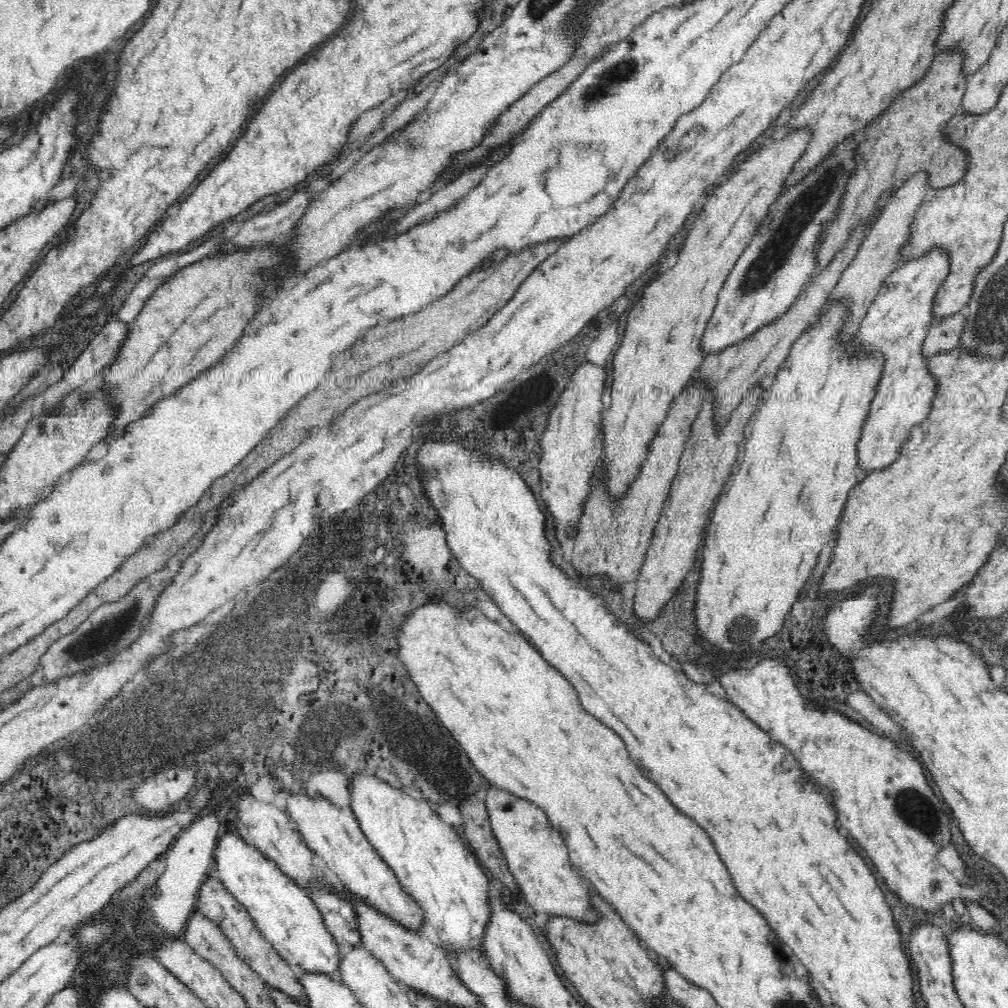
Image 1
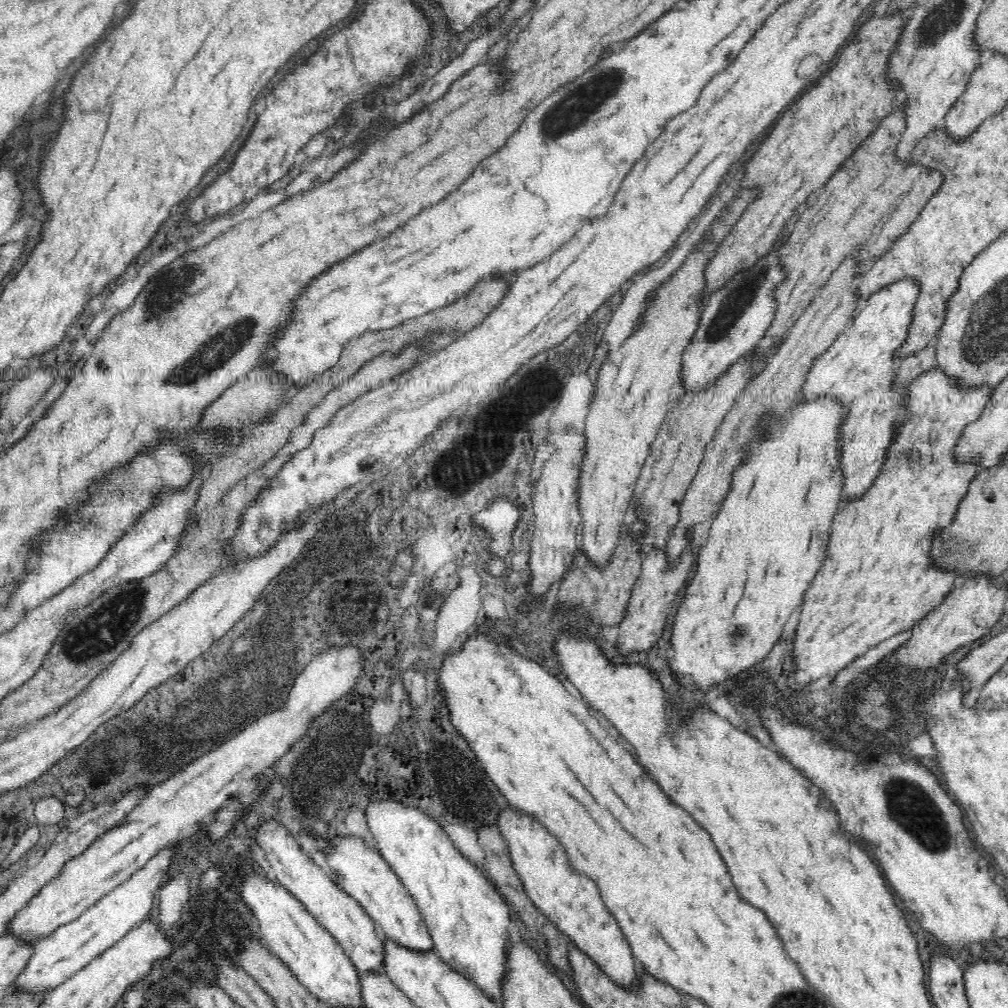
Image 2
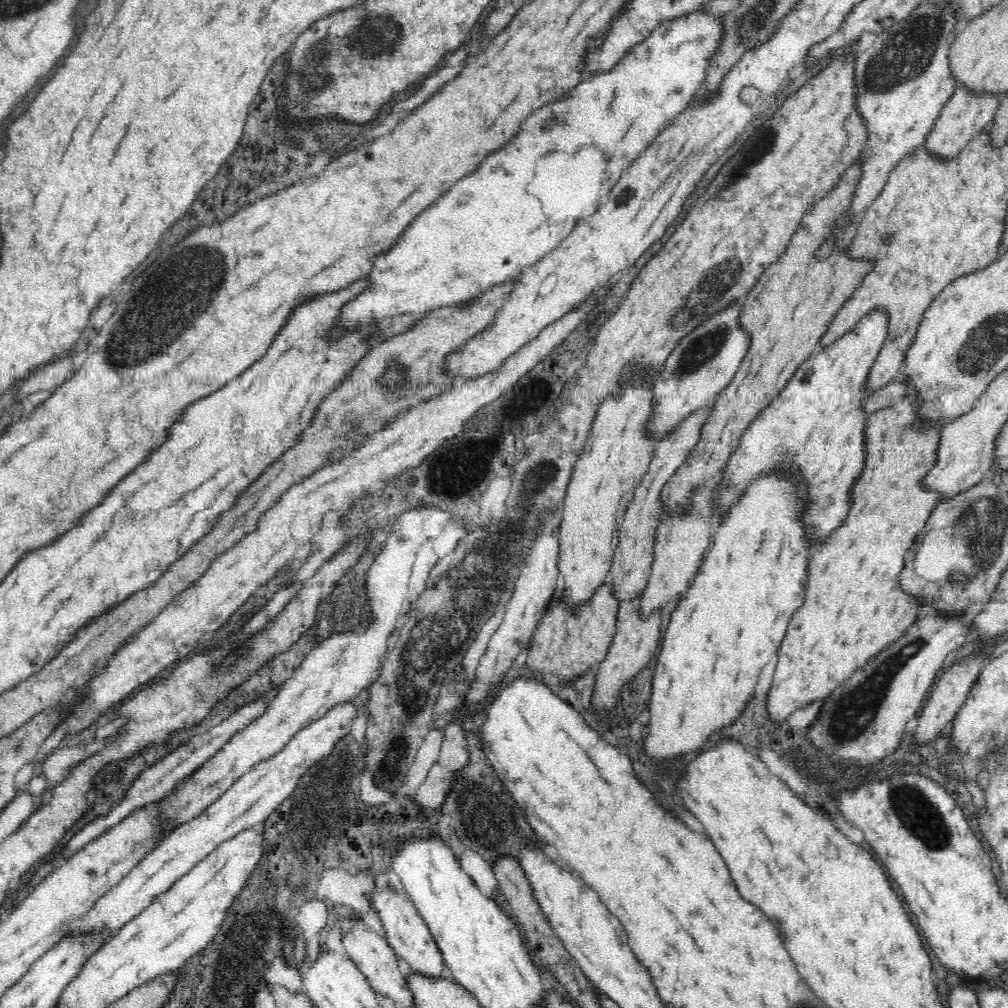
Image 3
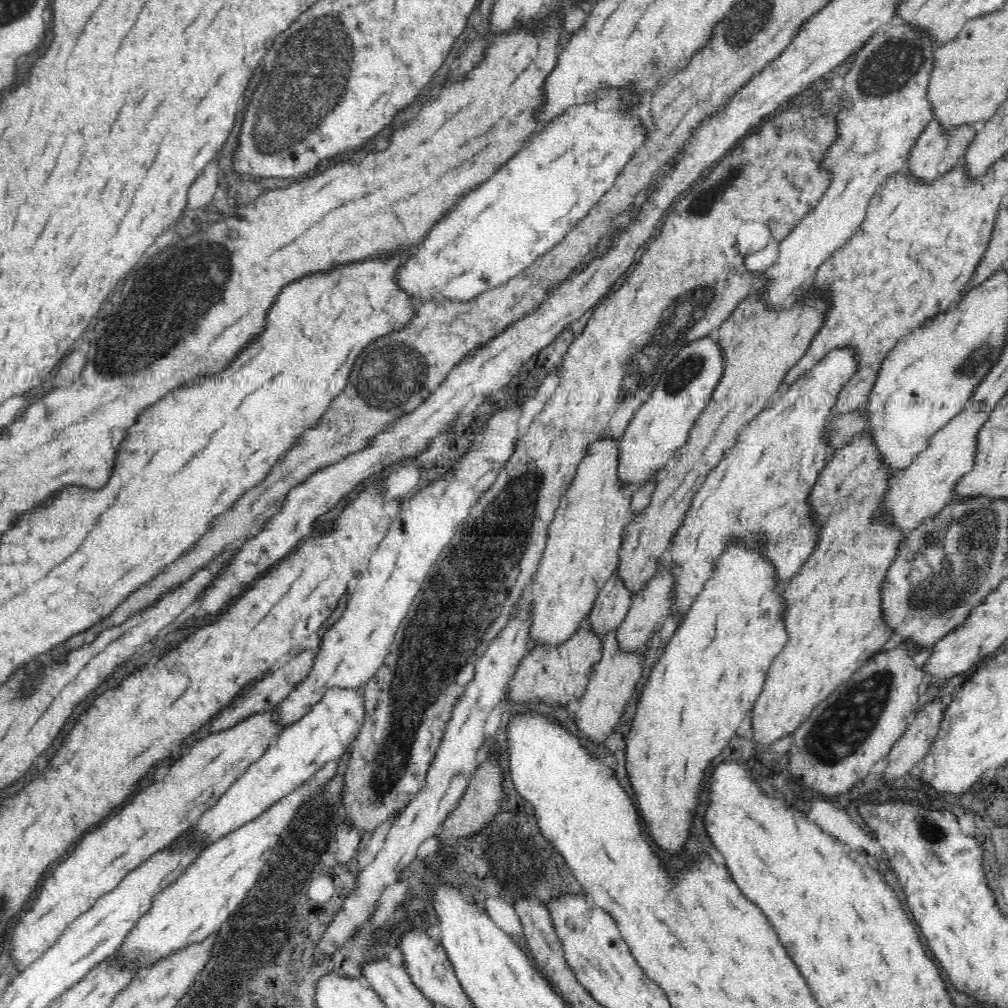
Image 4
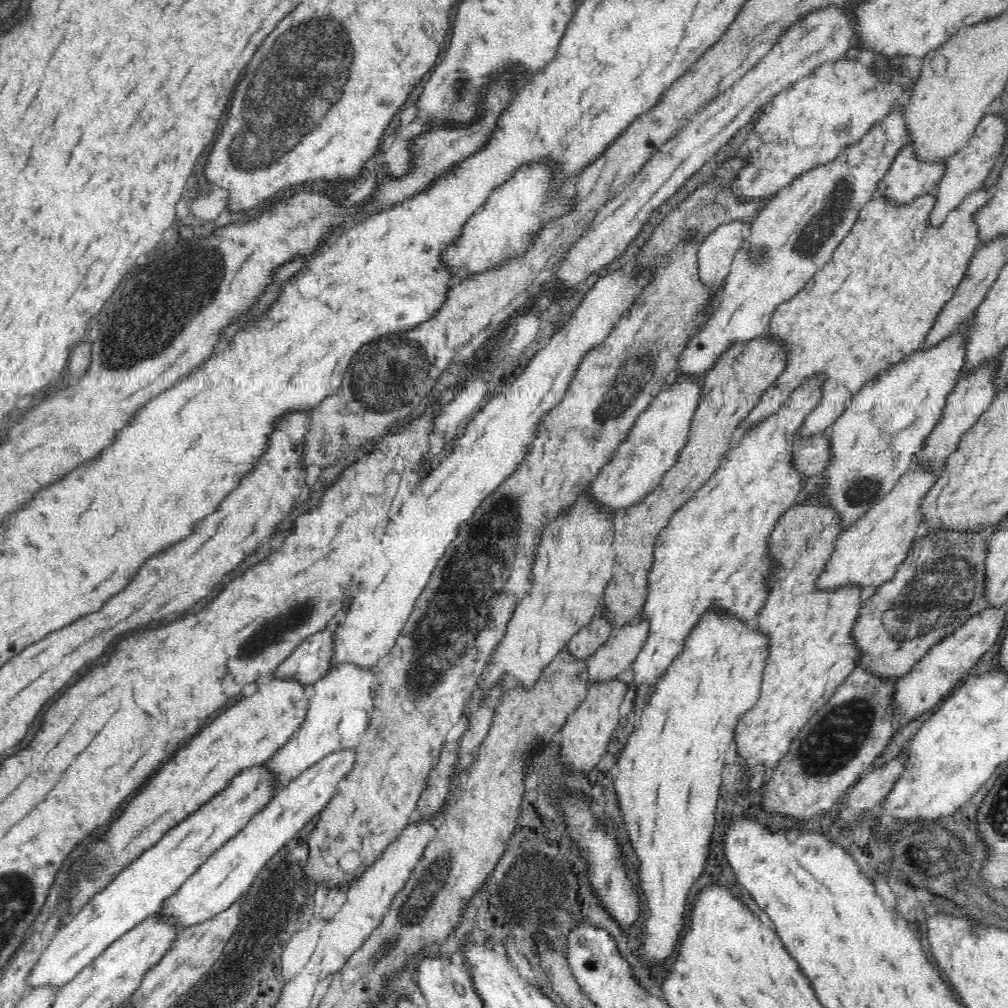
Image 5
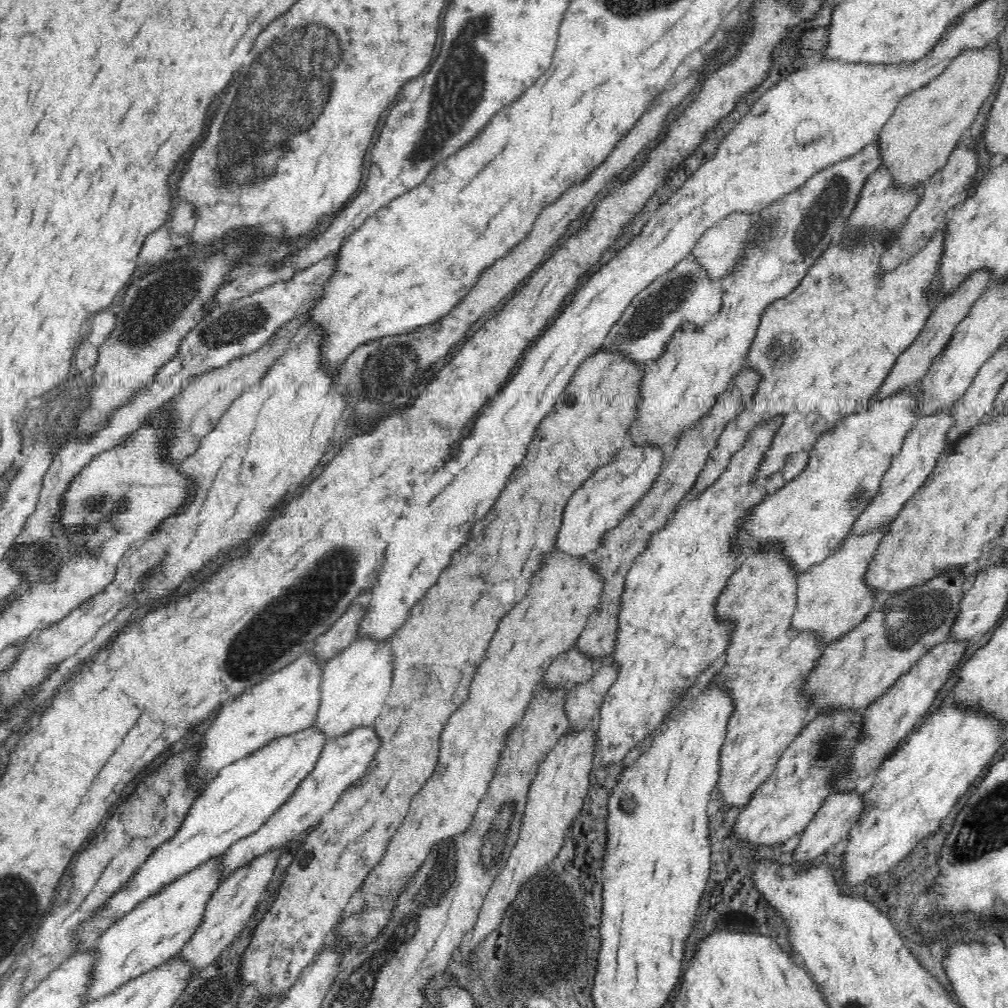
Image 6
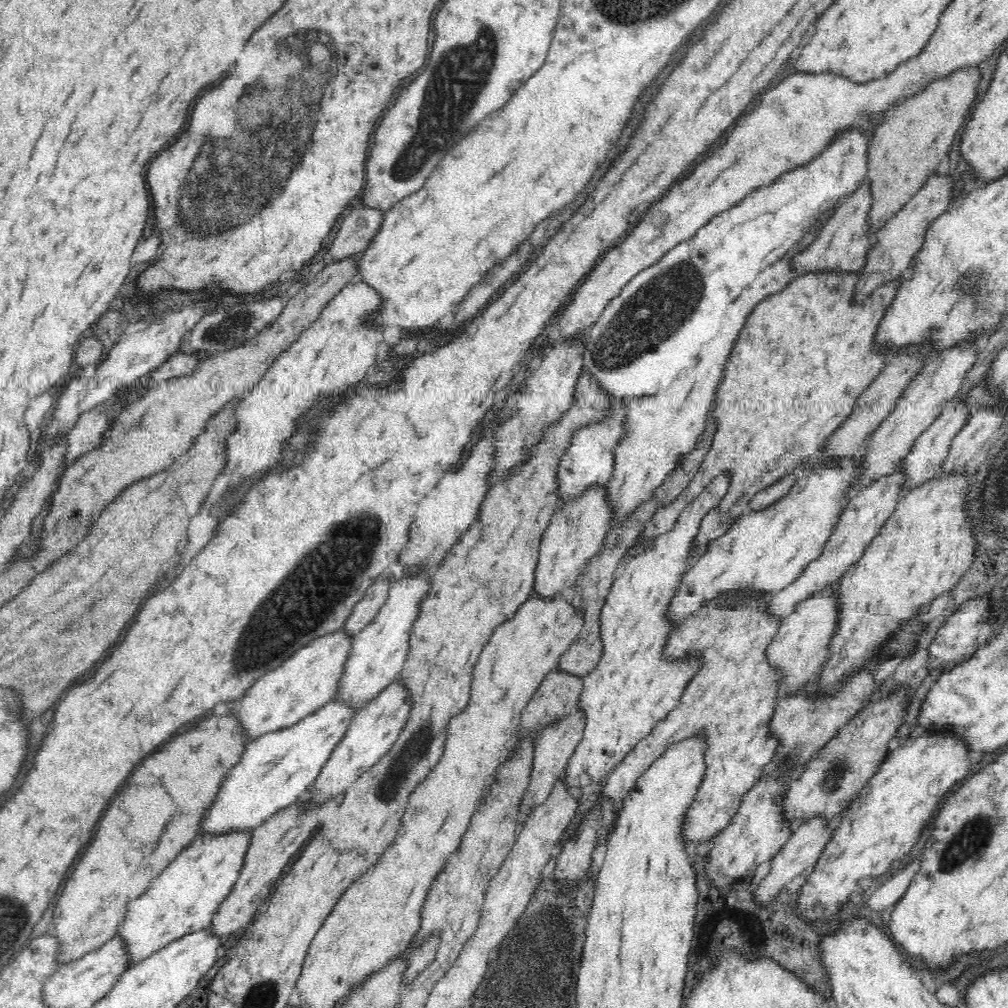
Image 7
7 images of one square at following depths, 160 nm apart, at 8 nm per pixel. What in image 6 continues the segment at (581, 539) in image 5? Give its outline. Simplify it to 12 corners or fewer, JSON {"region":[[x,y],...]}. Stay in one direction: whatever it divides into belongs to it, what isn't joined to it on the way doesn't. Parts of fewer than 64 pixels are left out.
{"region":[[556,550],[500,619],[362,906],[325,945],[356,955],[432,850],[471,826],[548,667],[600,600]]}

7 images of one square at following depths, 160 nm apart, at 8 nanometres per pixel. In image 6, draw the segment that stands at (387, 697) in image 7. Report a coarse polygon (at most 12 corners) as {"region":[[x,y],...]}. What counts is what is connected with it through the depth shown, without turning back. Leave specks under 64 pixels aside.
{"region":[[373,722],[329,740],[290,800],[222,855],[222,880],[320,821],[382,746]]}

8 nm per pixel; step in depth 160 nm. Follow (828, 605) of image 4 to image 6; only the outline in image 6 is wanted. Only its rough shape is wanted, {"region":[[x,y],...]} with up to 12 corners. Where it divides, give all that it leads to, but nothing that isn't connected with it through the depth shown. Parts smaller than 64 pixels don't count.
{"region":[[774,547],[725,580],[731,633],[711,678],[731,698],[718,813],[744,808],[808,722],[821,655],[791,632]]}

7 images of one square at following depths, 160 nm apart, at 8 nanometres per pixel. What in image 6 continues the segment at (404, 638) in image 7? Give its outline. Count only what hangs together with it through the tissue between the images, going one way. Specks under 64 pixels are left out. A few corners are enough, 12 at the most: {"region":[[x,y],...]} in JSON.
{"region":[[360,636],[327,662],[315,722],[328,740],[376,720],[390,638]]}

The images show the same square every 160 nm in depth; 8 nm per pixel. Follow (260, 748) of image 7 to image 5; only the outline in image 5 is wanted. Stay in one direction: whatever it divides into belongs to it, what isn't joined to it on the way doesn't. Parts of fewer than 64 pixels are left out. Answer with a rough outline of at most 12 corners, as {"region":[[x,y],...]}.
{"region":[[241,768],[92,896],[28,980],[62,988],[278,794]]}

